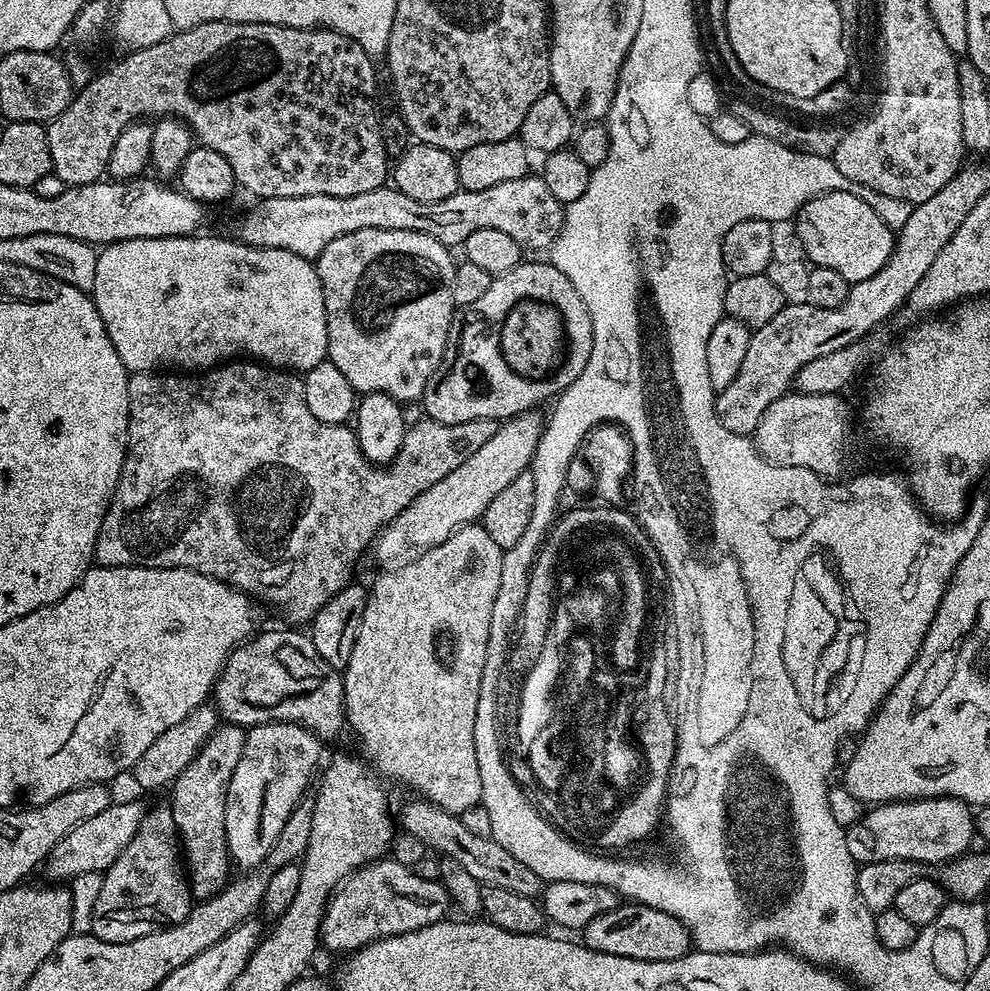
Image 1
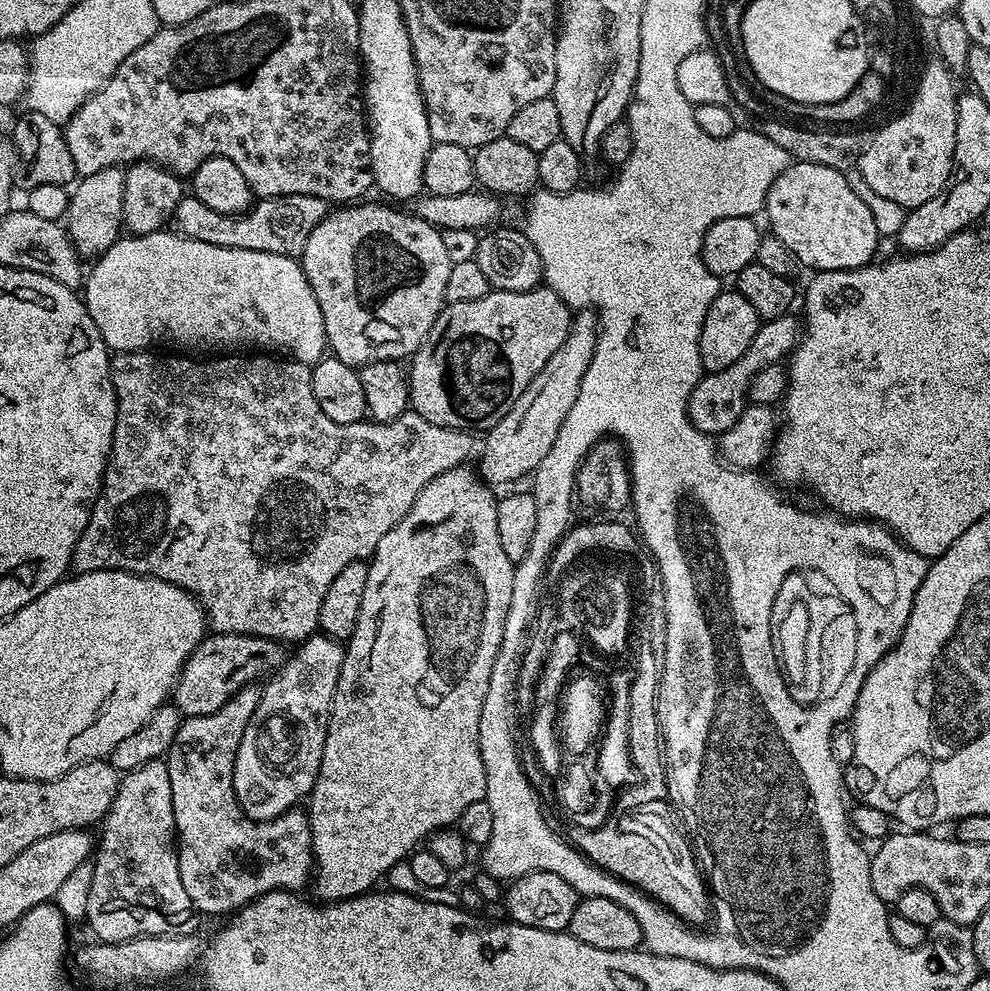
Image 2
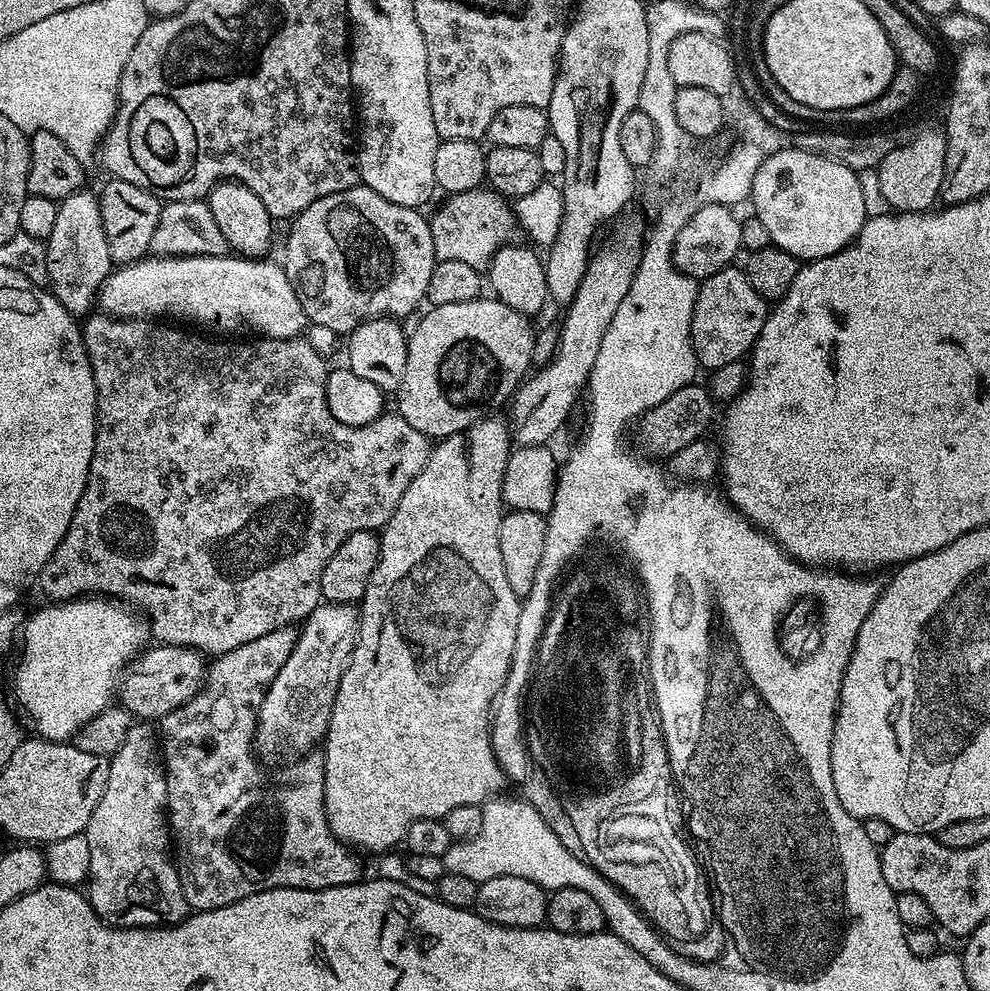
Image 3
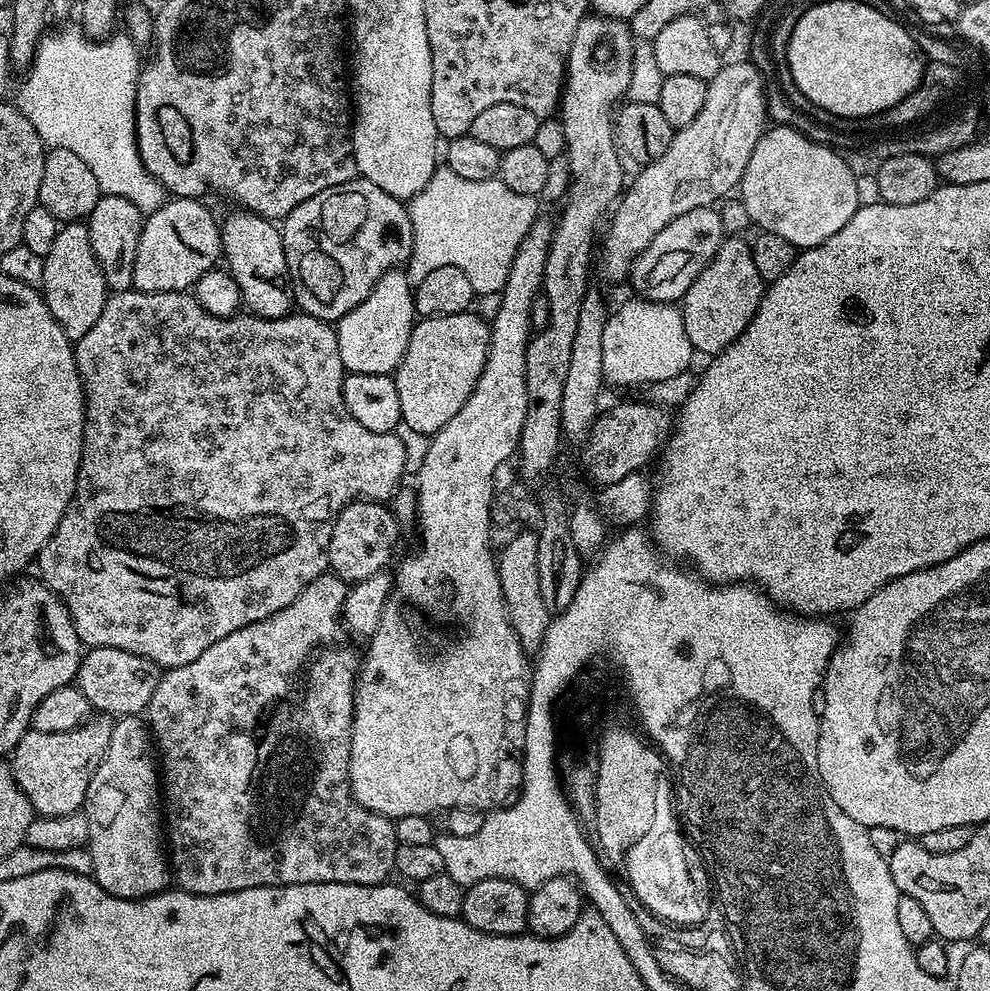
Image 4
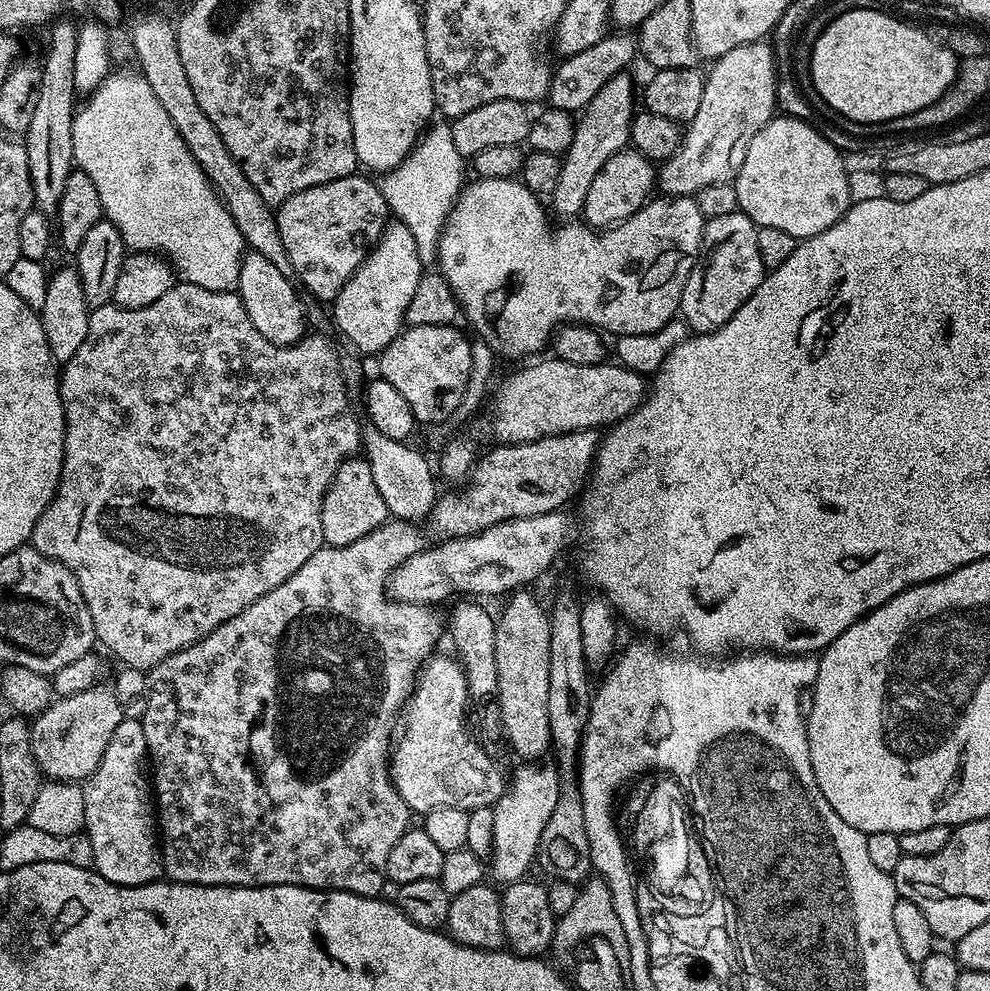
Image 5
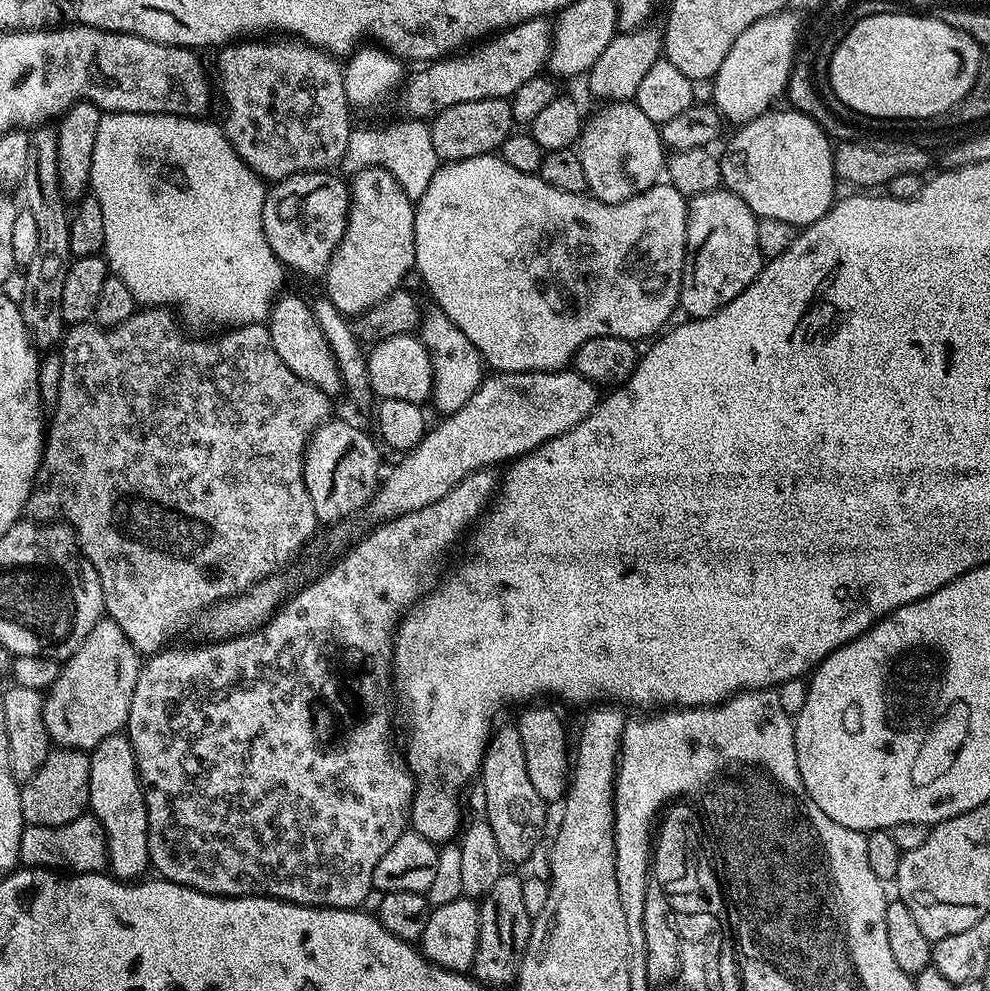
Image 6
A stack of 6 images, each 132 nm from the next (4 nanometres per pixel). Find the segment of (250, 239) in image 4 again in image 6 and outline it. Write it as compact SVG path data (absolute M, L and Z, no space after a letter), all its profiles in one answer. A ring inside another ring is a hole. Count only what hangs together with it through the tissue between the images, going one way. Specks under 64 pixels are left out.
M281 294L272 303L272 311L268 313L266 327L270 334L270 342L274 342L274 350L278 350L278 358L298 374L306 382L318 386L330 398L341 395L344 383L338 370L338 362L330 350L330 342L326 342L326 334L322 334L322 326L312 313L312 304L300 296Z

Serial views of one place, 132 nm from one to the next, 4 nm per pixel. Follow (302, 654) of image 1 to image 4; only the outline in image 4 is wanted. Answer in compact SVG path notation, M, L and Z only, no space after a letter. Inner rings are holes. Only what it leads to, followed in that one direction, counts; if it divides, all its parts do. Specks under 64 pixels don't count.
M88 648L81 655L74 684L86 694L89 709L97 708L97 713L105 717L140 716L147 709L161 675L161 669L138 654L117 648Z

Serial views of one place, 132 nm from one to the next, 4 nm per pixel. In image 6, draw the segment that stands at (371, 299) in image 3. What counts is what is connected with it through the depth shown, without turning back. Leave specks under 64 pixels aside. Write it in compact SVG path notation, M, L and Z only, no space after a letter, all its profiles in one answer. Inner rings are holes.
M335 171L299 172L287 176L285 180L277 180L267 189L262 210L262 222L266 242L270 242L270 250L279 258L285 269L301 272L304 276L323 277L328 268L334 250L342 242L342 234L348 221L348 206L350 203L350 188L336 177Z

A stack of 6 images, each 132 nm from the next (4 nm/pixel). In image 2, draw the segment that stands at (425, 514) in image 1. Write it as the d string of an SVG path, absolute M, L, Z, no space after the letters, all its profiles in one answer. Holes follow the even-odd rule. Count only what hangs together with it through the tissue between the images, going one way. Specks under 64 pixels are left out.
M581 307L573 315L566 340L562 346L558 346L558 350L554 350L554 358L550 358L550 362L546 362L546 366L534 374L530 386L526 386L526 390L518 394L518 402L510 406L506 418L487 429L485 436L488 437L484 440L484 453L480 456L478 472L489 485L508 484L511 480L520 480L524 475L527 477L535 473L542 458L546 458L546 453L550 451L550 446L554 446L554 438L558 438L558 430L562 430L562 422L566 422L566 414L570 414L574 398L578 398L582 378L586 378L599 336L599 316L591 307Z

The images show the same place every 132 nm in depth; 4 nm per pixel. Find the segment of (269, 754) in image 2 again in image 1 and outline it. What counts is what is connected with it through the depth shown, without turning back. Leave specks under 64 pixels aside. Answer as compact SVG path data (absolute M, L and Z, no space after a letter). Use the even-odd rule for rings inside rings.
M275 720L273 724L256 724L247 729L248 737L242 750L242 758L238 758L238 766L234 766L234 774L230 778L230 786L226 794L226 842L228 854L233 865L249 870L258 866L266 854L278 842L278 834L286 818L296 809L297 804L305 799L308 783L312 775L321 767L320 748L322 742L309 728L301 724L288 724L285 720Z

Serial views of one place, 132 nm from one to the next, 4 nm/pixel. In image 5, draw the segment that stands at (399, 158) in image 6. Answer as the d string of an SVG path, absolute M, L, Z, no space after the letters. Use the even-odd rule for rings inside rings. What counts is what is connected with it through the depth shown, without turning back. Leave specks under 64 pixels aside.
M436 118L424 129L404 161L379 177L378 187L389 213L410 230L421 261L431 261L436 255L442 226L466 183L464 168L466 172L465 157L460 156L458 146L454 146L451 123Z

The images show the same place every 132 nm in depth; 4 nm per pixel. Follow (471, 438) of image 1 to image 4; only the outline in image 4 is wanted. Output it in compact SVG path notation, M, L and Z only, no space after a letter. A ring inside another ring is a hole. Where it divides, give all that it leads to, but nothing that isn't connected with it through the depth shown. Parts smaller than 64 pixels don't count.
M129 290L126 292L113 292L108 297L106 306L94 322L89 332L82 334L82 338L75 341L74 351L76 354L76 365L80 381L84 383L84 441L82 442L82 458L80 459L80 469L76 479L76 489L72 495L72 501L68 504L66 514L62 522L58 522L58 530L54 530L52 537L42 546L38 557L40 564L39 579L55 596L60 597L60 601L68 606L68 613L72 615L72 621L76 627L76 633L80 639L81 645L88 648L117 648L126 650L130 654L138 654L146 658L151 664L155 664L161 670L186 666L186 662L194 662L214 642L222 642L234 630L242 630L242 626L250 626L254 622L262 622L270 618L282 606L290 606L298 594L314 578L325 575L328 568L328 547L330 546L330 534L334 530L336 515L352 503L353 500L375 500L377 502L388 502L395 497L398 489L401 487L400 479L404 476L404 467L408 464L408 452L404 449L404 444L399 440L396 432L375 432L366 430L366 426L361 426L346 410L346 402L342 398L342 386L346 375L342 366L342 358L338 354L338 338L336 329L327 320L319 320L313 316L303 314L289 314L279 316L276 320L264 320L261 316L251 314L237 314L235 316L215 316L210 314L195 295L183 292L138 292Z

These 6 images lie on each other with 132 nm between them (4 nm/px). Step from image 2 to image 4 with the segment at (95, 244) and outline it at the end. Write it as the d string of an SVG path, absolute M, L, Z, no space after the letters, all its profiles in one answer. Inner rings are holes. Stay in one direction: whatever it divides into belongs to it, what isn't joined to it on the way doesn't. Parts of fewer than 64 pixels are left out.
M68 222L60 227L54 238L54 247L44 256L44 269L40 283L42 295L54 322L62 326L62 334L70 341L78 341L98 322L110 295L102 270L94 252L90 250L88 225L84 222Z

